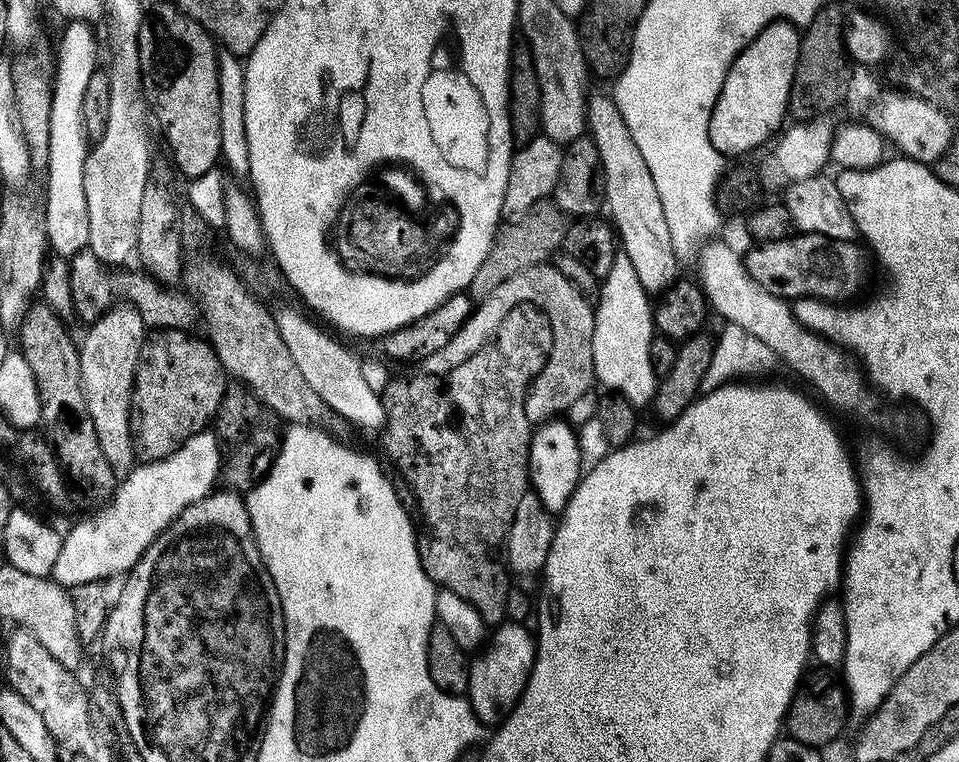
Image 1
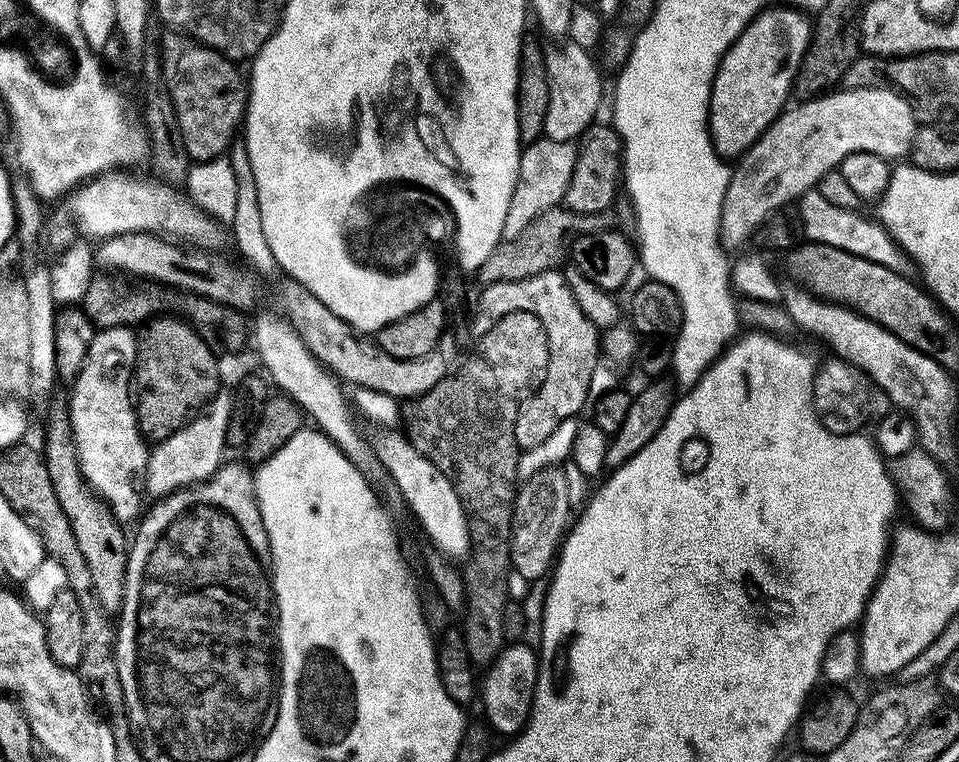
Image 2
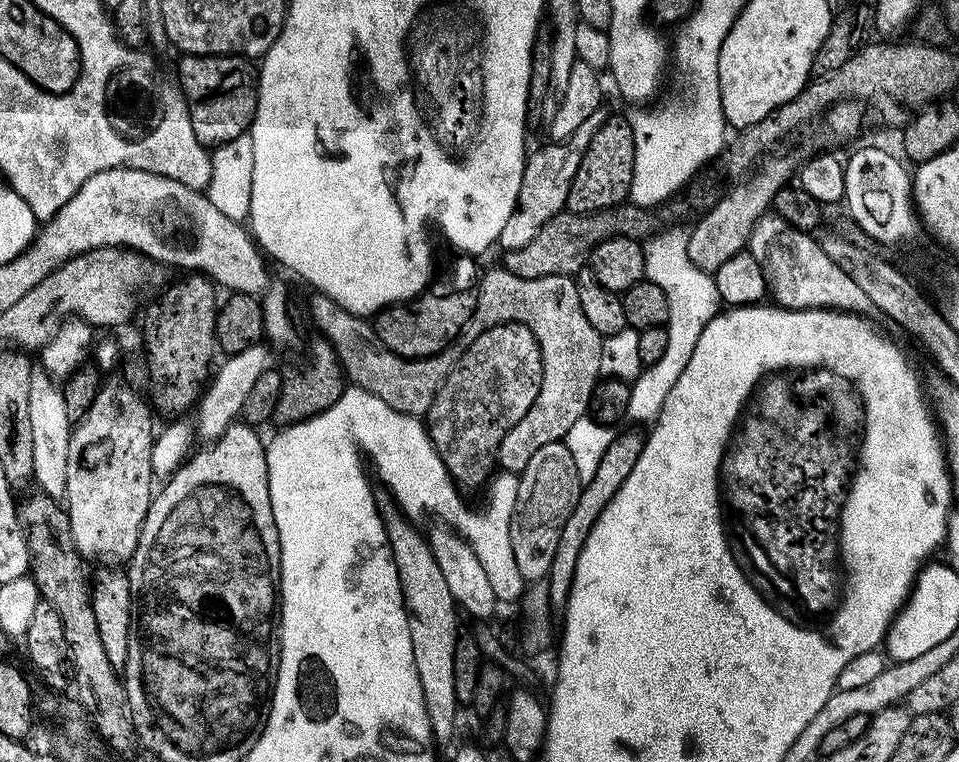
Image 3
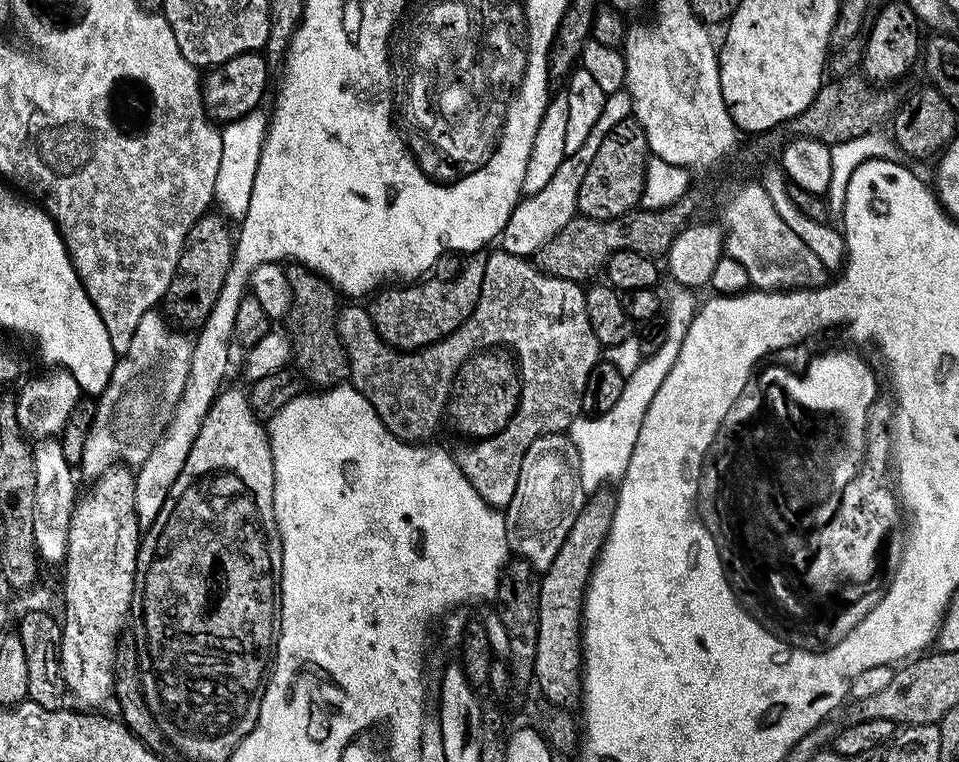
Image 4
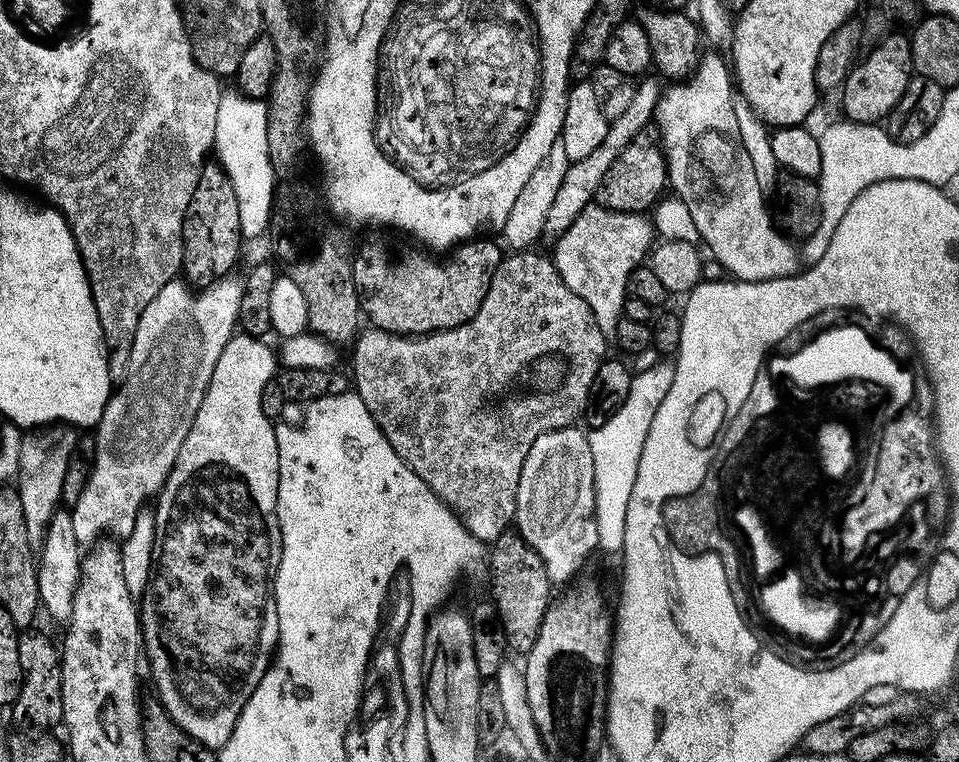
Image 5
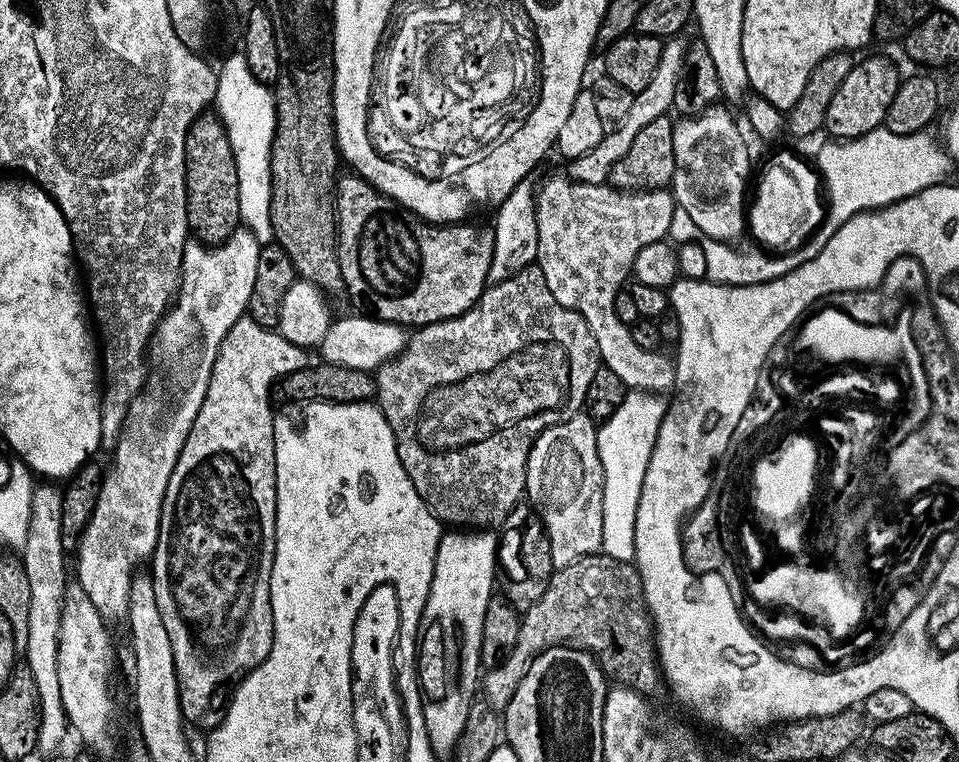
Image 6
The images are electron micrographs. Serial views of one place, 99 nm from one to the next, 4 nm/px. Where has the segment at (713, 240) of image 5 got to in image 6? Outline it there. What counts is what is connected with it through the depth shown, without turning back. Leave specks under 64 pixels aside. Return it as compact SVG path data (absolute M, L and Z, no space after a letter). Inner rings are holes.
M713 106L707 108L707 110L701 114L701 116L694 116L691 118L680 118L672 125L674 130L674 174L672 175L672 183L670 185L670 191L672 199L676 201L676 206L682 210L686 210L686 213L691 217L691 221L698 226L699 230L702 230L702 234L711 240L723 240L725 242L736 242L743 232L746 232L746 200L744 204L744 195L749 195L750 184L748 188L748 171L752 168L752 160L748 157L748 144L744 141L744 136L740 133L740 128L736 125L736 120L727 112L727 107L720 108L721 106Z

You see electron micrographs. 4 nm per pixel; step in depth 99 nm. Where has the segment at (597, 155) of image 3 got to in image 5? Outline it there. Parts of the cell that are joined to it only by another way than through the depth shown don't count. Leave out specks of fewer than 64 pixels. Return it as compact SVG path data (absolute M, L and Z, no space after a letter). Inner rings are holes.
M655 127L643 128L634 134L628 145L620 151L616 161L606 170L596 190L595 203L615 212L649 211L666 188L668 165L664 163L664 149L660 147L660 134Z

